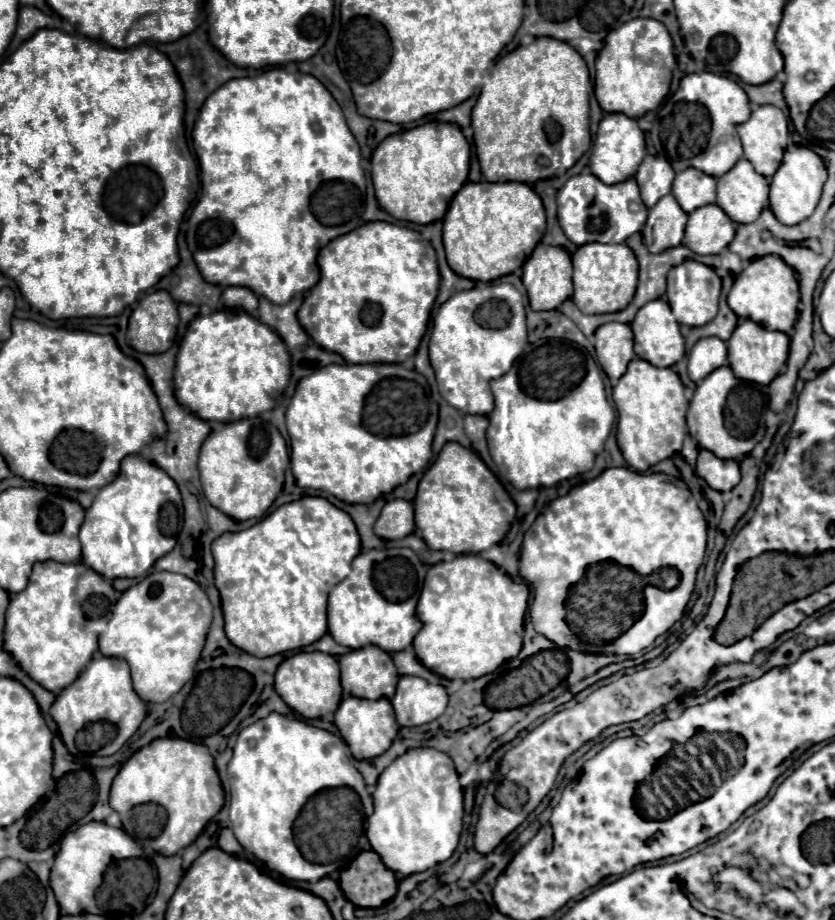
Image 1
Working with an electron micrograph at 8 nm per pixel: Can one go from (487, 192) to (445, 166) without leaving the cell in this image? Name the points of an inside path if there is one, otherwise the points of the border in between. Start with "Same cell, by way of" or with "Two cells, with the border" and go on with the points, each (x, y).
Two cells, with the border (443, 220), (452, 199), (467, 181)

